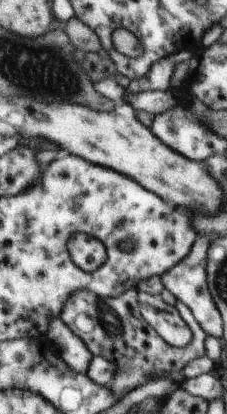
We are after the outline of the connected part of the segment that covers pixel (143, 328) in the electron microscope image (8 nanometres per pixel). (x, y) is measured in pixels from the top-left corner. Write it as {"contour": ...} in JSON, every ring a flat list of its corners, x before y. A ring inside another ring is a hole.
{"contour":[[86,290,74,292,63,303,58,317,81,339,91,356,103,357,115,364,116,368,138,368,144,373,153,371,171,374,179,372,189,361,204,355,204,340,207,336,183,303,176,302,174,307,190,330,191,338,185,345,171,346,140,317,136,307,136,293,136,290,128,290,115,298,99,298]]}

